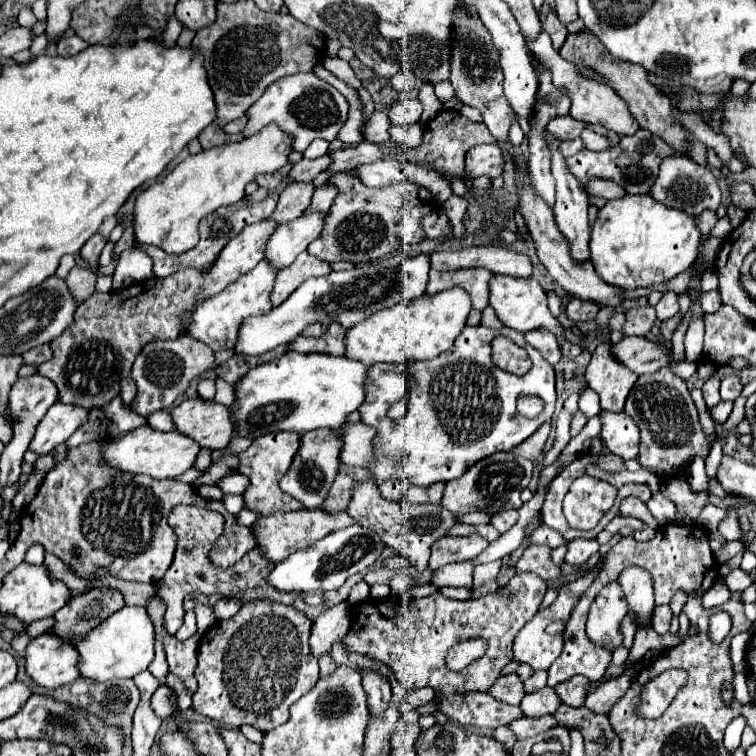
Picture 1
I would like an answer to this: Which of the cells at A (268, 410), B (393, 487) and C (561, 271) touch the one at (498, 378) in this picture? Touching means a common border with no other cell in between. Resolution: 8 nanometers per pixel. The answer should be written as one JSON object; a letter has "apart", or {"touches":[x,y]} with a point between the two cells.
{"A":{"touches":[365,389]},"B":{"touches":[395,478]},"C":"apart"}

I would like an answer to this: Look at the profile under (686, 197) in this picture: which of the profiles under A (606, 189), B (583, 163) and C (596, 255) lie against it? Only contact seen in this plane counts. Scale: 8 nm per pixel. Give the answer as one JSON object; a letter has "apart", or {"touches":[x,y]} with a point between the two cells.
{"A":"apart","B":{"touches":[658,171]},"C":{"touches":[671,206]}}

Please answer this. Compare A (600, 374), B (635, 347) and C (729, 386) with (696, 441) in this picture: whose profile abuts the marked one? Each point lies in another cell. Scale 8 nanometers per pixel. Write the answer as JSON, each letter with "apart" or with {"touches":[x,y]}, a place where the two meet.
{"A":{"touches":[629,392]},"B":{"touches":[655,371]},"C":"apart"}

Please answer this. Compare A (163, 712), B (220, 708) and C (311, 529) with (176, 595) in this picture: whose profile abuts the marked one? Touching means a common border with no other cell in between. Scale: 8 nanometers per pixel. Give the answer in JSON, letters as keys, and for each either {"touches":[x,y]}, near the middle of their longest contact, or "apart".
{"A":"apart","B":{"touches":[270,599]},"C":{"touches":[265,554]}}

